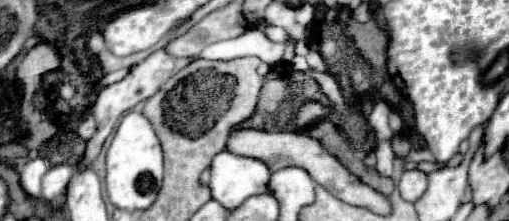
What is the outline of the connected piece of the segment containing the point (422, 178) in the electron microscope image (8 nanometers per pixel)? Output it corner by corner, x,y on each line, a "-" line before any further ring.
420,169
404,171
402,173
402,179
398,183
398,189
402,193
402,199
406,199
410,203
418,201
424,195
426,187
428,187
428,175
424,171
420,171

